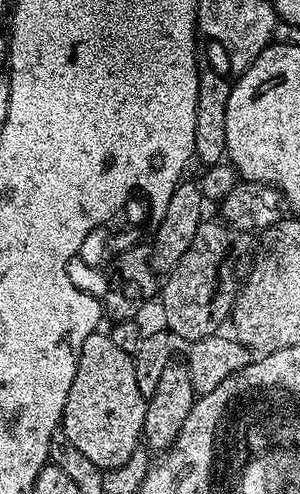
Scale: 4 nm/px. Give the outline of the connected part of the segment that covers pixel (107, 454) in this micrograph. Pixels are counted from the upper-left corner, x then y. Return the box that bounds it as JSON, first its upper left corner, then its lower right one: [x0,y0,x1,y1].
[62,330,148,469]

